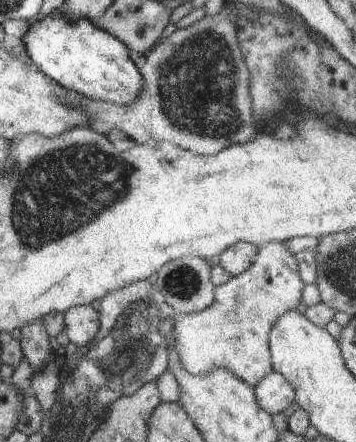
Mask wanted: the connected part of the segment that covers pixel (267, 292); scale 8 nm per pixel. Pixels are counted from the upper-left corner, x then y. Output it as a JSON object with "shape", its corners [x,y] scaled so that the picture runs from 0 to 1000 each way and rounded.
{"shape":[[[798,548],[736,554],[702,609],[604,652],[596,690],[542,710],[494,713],[486,790],[511,830],[548,851],[629,833],[713,878],[767,839],[756,787],[764,733],[795,708],[834,699],[854,643],[837,627],[834,590]]]}

